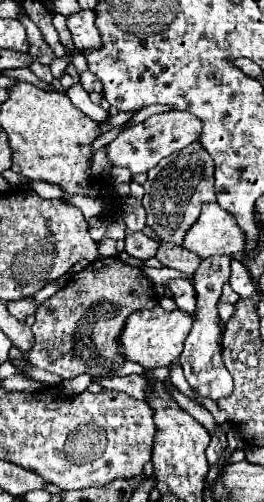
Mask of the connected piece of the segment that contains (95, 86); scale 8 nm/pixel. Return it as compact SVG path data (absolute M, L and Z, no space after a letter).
M90 71L80 73L80 83L82 83L82 87L84 87L88 93L92 93L92 91L102 93L102 83L100 83L98 77L94 77Z

